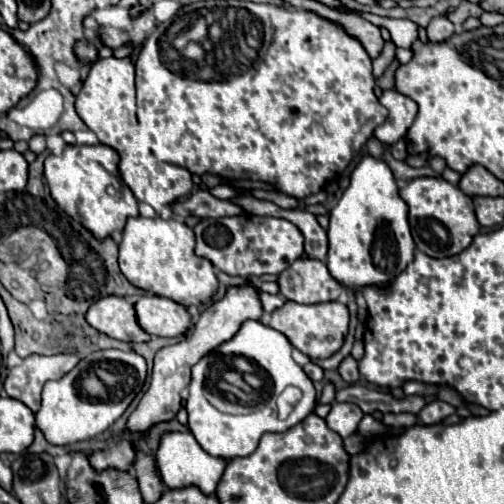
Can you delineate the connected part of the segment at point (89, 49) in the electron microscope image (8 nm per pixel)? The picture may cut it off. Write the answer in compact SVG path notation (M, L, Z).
M83 40L83 42L79 42L79 46L75 46L75 52L77 52L77 58L83 62L83 60L97 60L97 50L93 48L93 44L91 42L87 42L87 40Z

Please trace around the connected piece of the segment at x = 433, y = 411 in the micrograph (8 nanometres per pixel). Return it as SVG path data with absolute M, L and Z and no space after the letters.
M433 400L433 402L425 404L423 410L419 412L419 424L437 424L453 412L455 412L455 408L451 404L443 402L443 400Z

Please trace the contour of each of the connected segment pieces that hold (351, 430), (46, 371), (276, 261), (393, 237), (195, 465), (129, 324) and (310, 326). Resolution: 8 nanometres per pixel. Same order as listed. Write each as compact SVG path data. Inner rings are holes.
M333 402L329 414L325 416L325 422L341 438L347 438L357 432L357 424L361 418L363 418L363 412L359 410L359 406L349 402Z
M31 354L25 362L13 370L5 380L7 396L21 400L31 412L37 412L41 406L41 390L47 380L59 380L63 374L73 370L79 362L73 354L55 354L55 356L41 356Z
M225 216L205 218L197 222L195 232L195 254L207 258L215 268L229 276L279 276L291 262L303 256L303 236L295 224L285 218L271 216Z
M363 156L351 174L349 188L329 214L327 236L329 272L339 284L355 292L361 292L365 286L385 288L413 260L415 242L409 230L407 204L399 196L391 168L383 160Z
M169 432L161 438L159 450L157 450L157 464L159 464L159 470L161 470L165 484L169 488L195 484L205 494L213 494L221 476L223 476L227 460L219 458L219 456L211 456L209 452L205 452L191 432Z
M107 296L91 304L85 320L99 332L123 342L149 342L151 336L139 328L133 304L125 298Z
M285 302L279 310L271 314L271 328L283 332L291 344L307 354L311 360L323 360L333 356L345 342L345 336L349 332L349 310L345 304L339 302L325 302L325 304L297 304L297 302Z

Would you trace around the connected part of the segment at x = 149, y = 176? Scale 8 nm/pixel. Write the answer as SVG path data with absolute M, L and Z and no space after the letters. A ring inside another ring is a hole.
M129 58L97 60L77 94L75 108L89 130L95 132L99 142L111 146L119 154L119 174L139 202L151 204L155 212L161 214L163 208L191 192L191 172L175 164L159 162L139 136L139 122L135 116L135 66Z

